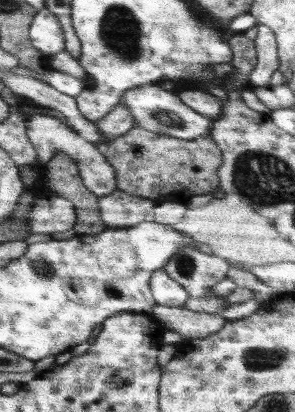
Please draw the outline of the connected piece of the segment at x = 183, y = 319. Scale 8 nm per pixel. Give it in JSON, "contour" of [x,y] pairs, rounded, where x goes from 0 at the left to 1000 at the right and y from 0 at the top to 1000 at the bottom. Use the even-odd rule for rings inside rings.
{"contour":[[[542,738],[522,743],[515,767],[559,786],[566,801],[603,806],[631,825],[698,820],[739,806],[766,782],[746,762],[647,757],[620,745],[563,745]]]}

